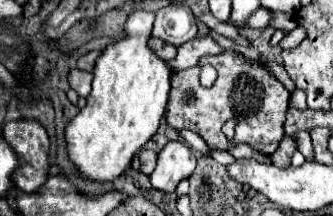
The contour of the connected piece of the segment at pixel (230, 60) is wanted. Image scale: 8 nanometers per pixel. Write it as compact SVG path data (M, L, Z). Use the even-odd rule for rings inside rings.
M225 50L221 54L203 56L199 66L177 70L171 74L171 92L165 120L171 128L187 128L191 132L197 132L209 146L227 150L231 142L221 132L221 126L227 120L235 118L237 126L233 142L247 142L255 150L271 156L283 138L283 122L287 108L289 92L277 78L273 78L261 64L245 60L239 52ZM203 64L213 64L217 68L217 80L211 88L203 88L199 82L199 68ZM187 90L195 92L195 98L191 102L185 102Z

